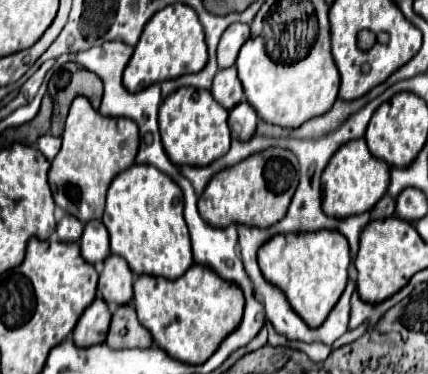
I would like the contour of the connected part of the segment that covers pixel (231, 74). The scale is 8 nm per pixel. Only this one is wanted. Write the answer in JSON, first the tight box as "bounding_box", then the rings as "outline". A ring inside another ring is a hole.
{"bounding_box":[210,65,244,109],"outline":[[[234,65],[228,67],[228,69],[220,69],[216,73],[210,93],[226,109],[232,109],[238,101],[244,99],[244,89],[242,89],[242,83],[238,79],[238,71],[236,71]]]}

